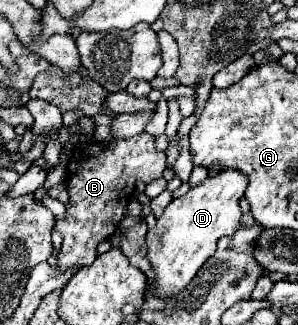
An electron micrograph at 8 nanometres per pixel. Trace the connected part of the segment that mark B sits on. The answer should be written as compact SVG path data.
M141 133L131 139L117 139L113 145L81 143L75 147L69 161L67 193L69 205L63 219L57 219L55 229L63 235L63 245L57 255L57 269L79 271L91 265L97 257L97 245L113 235L119 221L127 213L127 201L131 199L135 185L151 183L163 175L167 155L155 149L155 137Z

